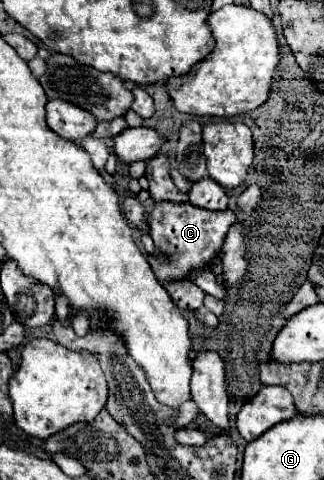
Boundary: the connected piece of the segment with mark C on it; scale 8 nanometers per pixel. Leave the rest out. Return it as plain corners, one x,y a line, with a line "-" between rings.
158,201
154,209
148,213
148,227
154,245
164,255
164,259
158,259
156,255
146,255
158,281
162,285
168,285
186,279
196,269
210,269
212,261
220,255
224,237
234,221
236,221
236,213
232,209
208,211
202,207
194,207
188,201
186,203

